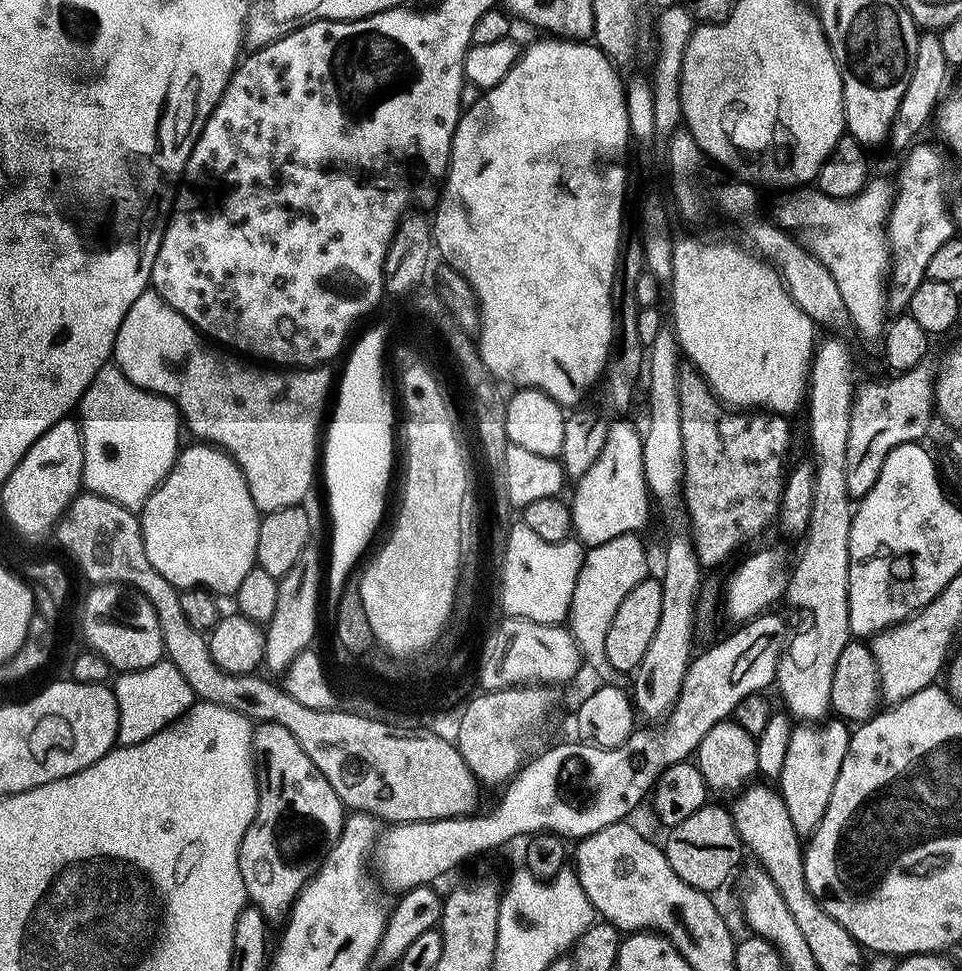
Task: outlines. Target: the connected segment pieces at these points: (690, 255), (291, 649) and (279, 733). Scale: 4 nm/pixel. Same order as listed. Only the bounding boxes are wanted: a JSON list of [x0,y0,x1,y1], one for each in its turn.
[[672,236,817,414],[263,546,322,673],[240,724,346,921]]

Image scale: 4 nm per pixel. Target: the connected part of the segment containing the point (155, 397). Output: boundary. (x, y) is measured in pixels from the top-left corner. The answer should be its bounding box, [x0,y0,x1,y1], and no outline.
[79,362,182,509]

